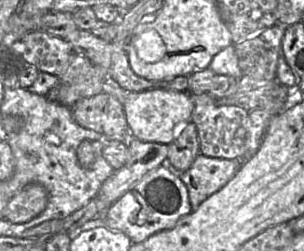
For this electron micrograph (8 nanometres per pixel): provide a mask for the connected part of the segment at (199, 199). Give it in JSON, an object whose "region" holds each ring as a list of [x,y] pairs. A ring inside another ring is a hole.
{"region":[[[199,153],[187,170],[178,173],[187,188],[192,210],[223,187],[241,164],[240,158],[215,158]]]}

